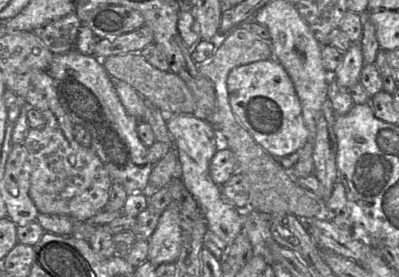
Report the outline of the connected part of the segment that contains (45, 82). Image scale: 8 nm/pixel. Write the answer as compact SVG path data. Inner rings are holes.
M46 71L34 73L24 98L28 106L35 107L46 119L43 128L30 128L24 140L31 165L29 195L39 213L66 215L77 222L91 222L92 217L107 205L110 199L112 180L102 161L91 149L79 144L73 136L73 122L62 108L52 77Z

